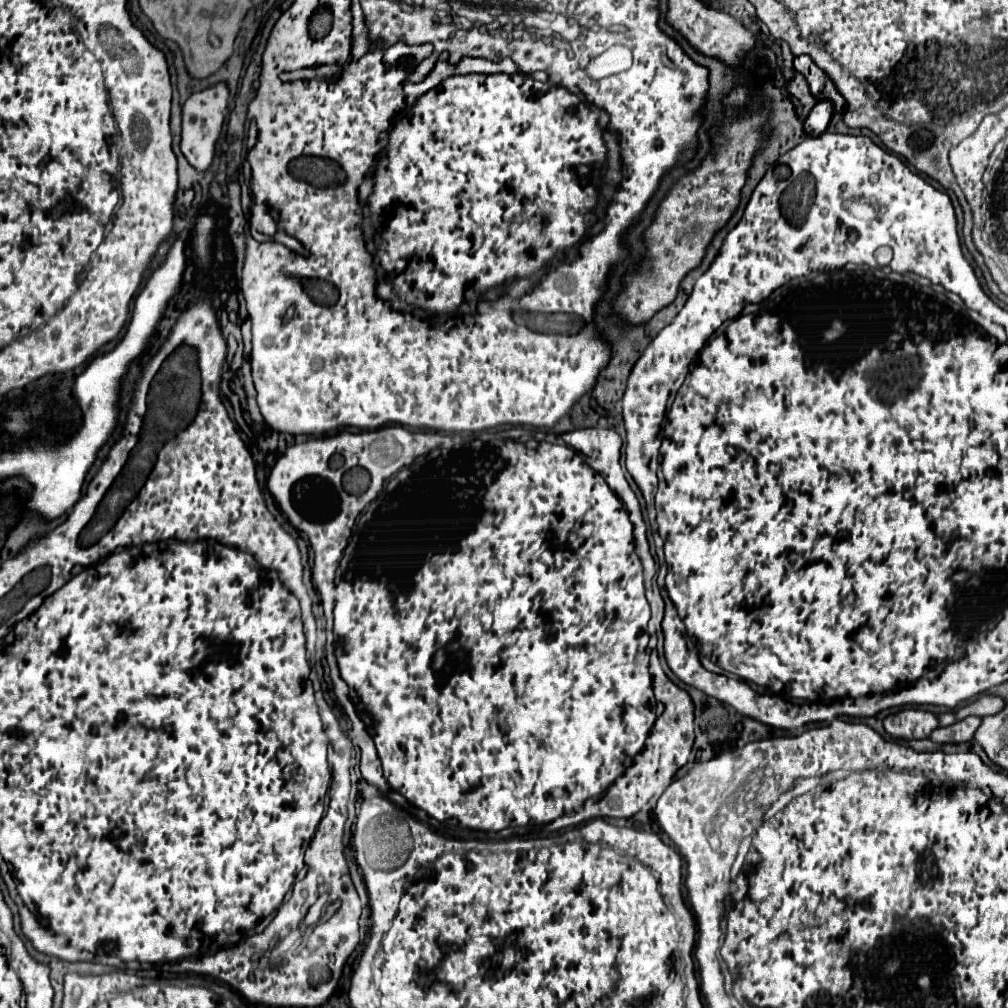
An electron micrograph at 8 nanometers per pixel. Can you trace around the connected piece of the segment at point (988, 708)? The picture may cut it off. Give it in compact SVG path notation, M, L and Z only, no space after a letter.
M981 696L977 700L973 700L971 704L967 704L967 716L989 716L989 714L997 714L999 710L1003 710L1005 702L999 696Z

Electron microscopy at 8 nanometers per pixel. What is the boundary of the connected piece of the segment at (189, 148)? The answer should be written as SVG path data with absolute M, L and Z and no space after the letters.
M227 82L213 84L201 92L193 92L187 102L183 104L183 132L181 132L181 152L189 160L191 166L197 170L207 170L207 166L213 160L213 150L215 142L219 138L221 126L225 121L228 102L230 98L229 86Z

